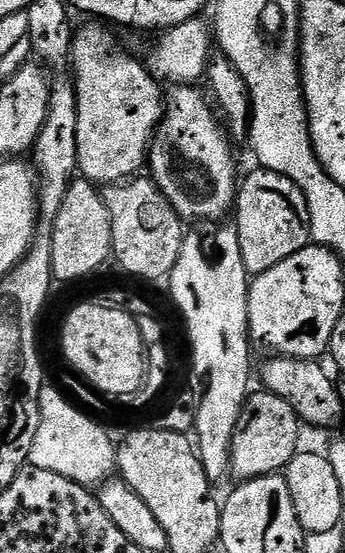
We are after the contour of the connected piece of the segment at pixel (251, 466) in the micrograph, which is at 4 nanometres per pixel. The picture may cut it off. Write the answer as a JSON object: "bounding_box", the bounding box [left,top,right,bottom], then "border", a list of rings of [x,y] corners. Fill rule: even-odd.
{"bounding_box":[231,389,300,480],"border":[[[263,389],[258,393],[253,392],[245,404],[238,425],[238,443],[231,447],[231,472],[234,475],[236,473],[237,478],[245,480],[275,474],[287,468],[289,461],[298,451],[298,426],[300,420],[288,402]]]}

